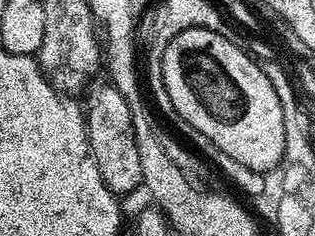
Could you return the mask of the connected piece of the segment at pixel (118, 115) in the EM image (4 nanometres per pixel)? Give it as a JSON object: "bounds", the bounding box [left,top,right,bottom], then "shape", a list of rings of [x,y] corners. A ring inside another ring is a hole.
{"bounds":[85,82,142,194],"shape":[[[109,82],[91,88],[88,89],[89,108],[87,104],[85,129],[89,135],[89,149],[95,158],[95,166],[99,166],[99,174],[111,191],[124,194],[136,188],[138,190],[142,187],[142,176],[138,147],[135,144],[135,127],[132,125],[127,99]]]}

